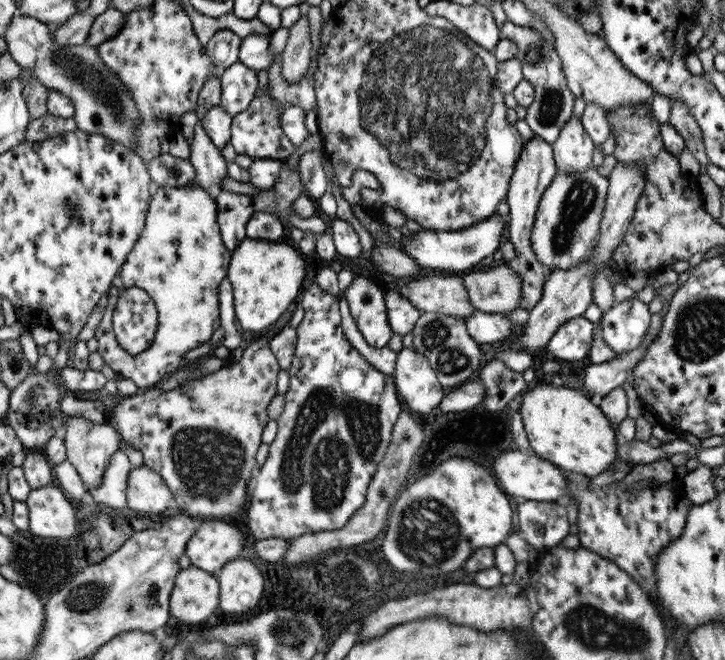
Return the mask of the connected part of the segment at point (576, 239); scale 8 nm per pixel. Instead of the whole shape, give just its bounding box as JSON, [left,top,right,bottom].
[529,167,608,272]

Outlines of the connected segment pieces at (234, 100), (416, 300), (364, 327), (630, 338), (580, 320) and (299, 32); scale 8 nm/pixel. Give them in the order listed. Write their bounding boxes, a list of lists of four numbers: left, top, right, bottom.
[[219,61,257,116],[407,275,476,319],[343,276,392,349],[599,297,649,355],[547,316,594,362],[280,16,311,83]]

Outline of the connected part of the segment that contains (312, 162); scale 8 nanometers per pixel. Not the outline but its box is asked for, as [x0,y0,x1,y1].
[296,149,329,201]

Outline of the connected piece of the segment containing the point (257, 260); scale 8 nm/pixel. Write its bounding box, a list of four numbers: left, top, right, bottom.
[226,237,305,332]

